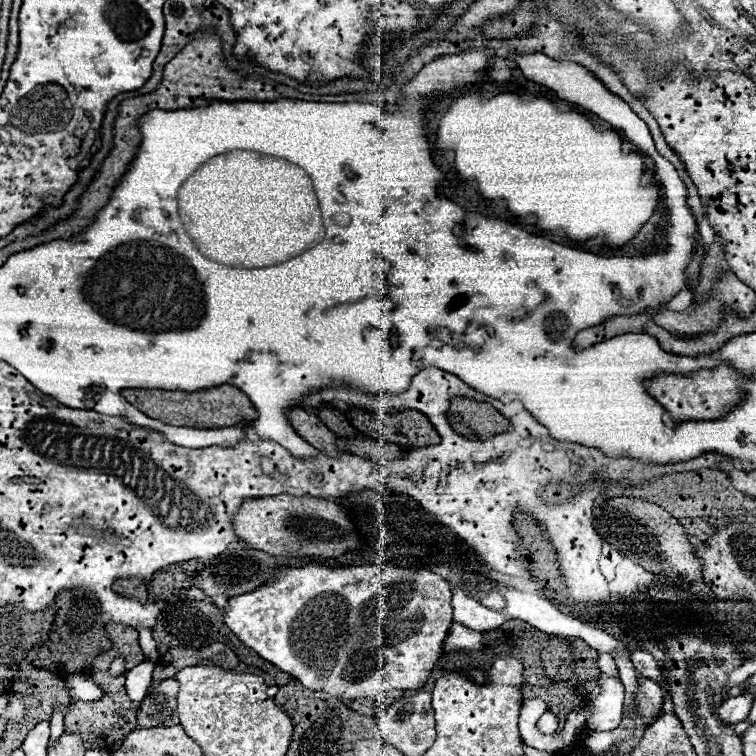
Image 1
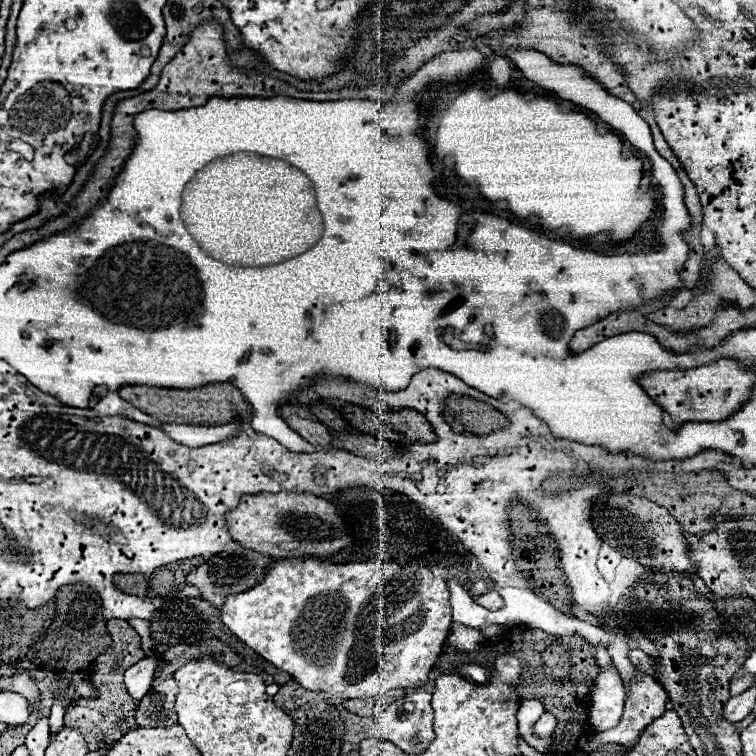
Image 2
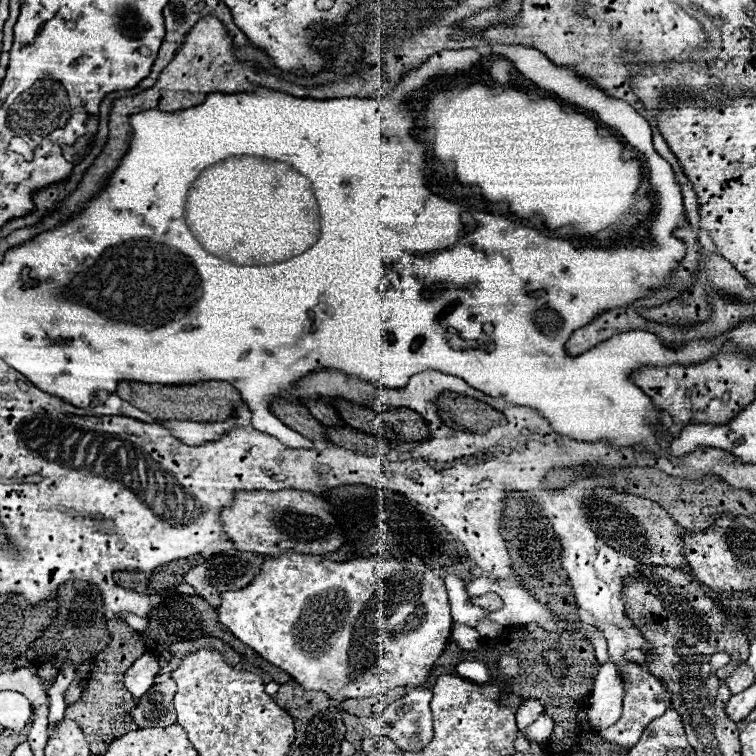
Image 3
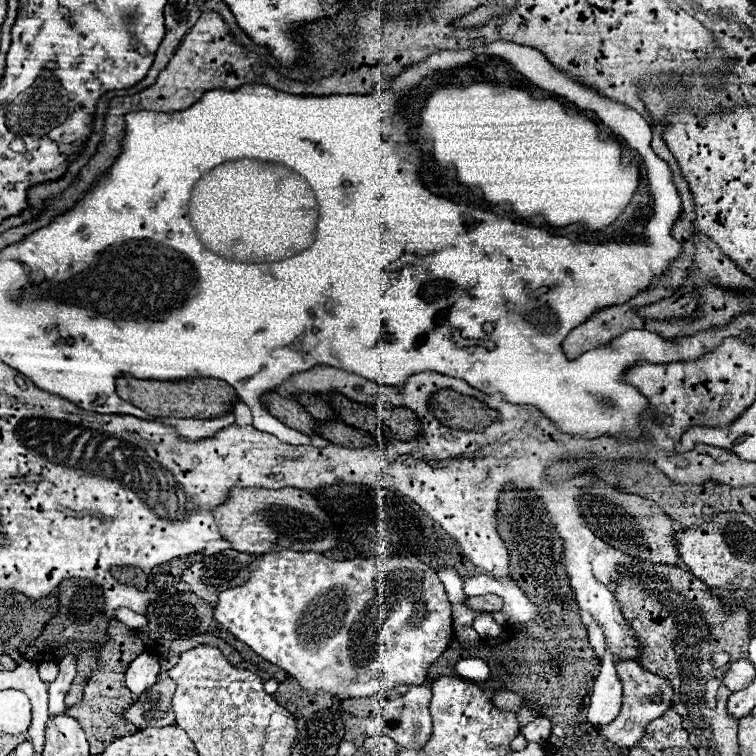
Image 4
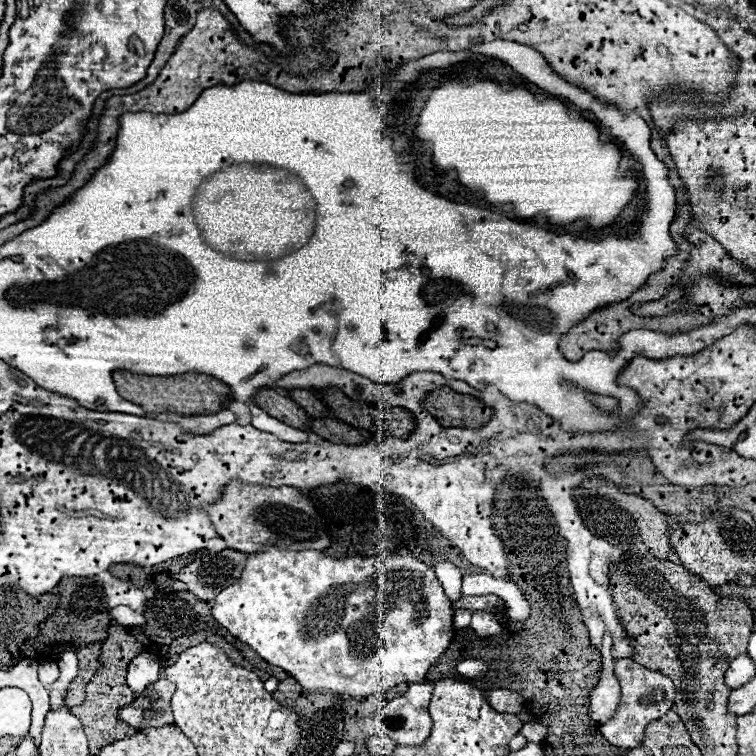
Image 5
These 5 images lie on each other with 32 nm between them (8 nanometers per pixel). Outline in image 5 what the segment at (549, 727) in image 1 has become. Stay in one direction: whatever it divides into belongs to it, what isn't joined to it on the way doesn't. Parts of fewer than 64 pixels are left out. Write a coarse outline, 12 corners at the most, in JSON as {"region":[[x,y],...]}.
{"region":[[546,720],[522,726],[528,742],[542,743],[548,735]]}

